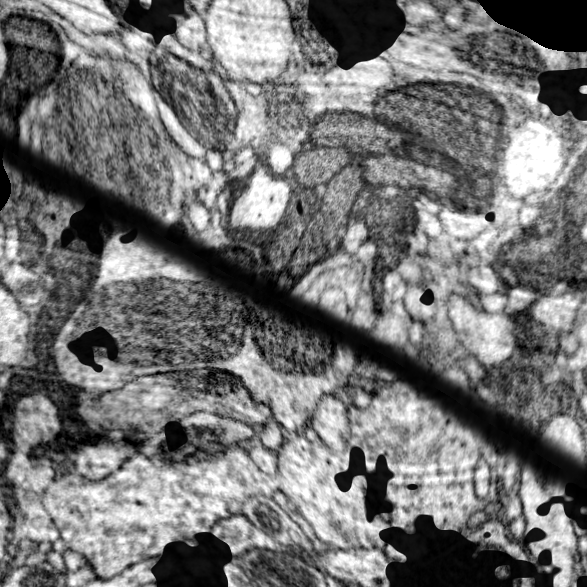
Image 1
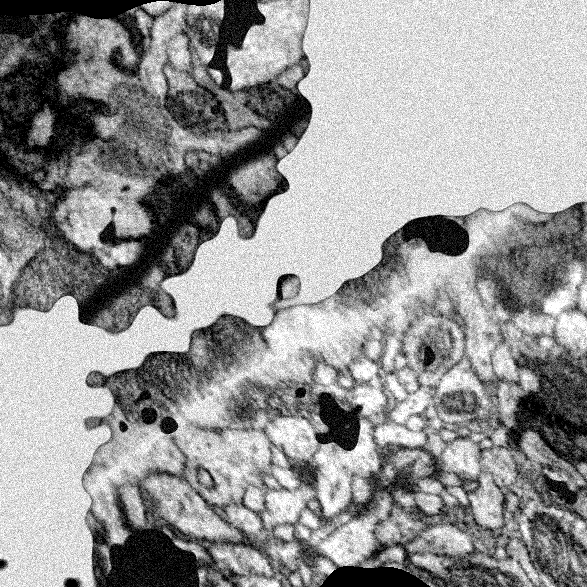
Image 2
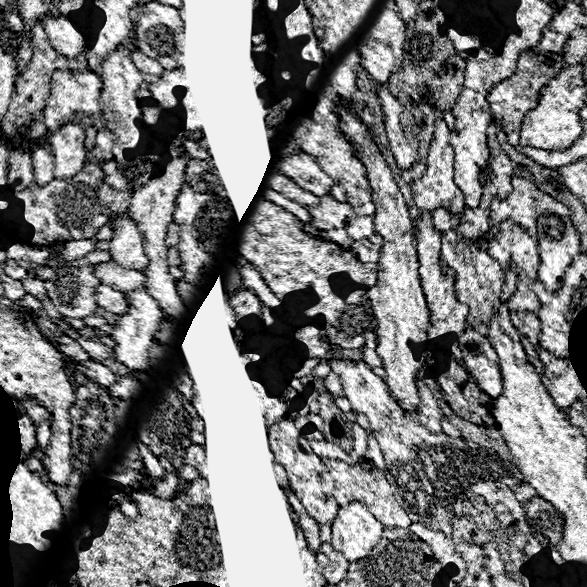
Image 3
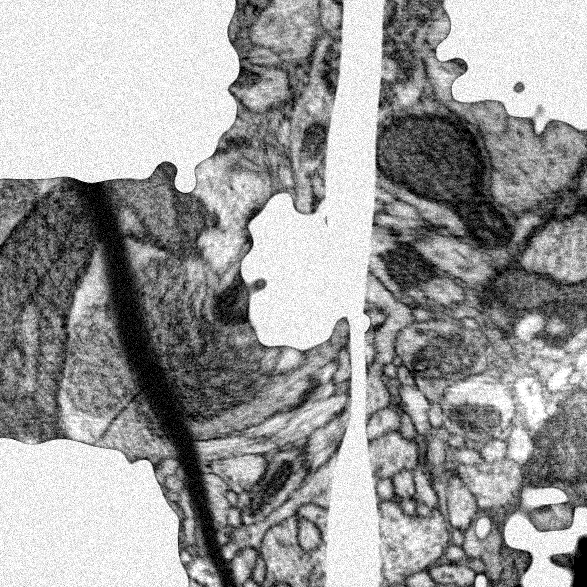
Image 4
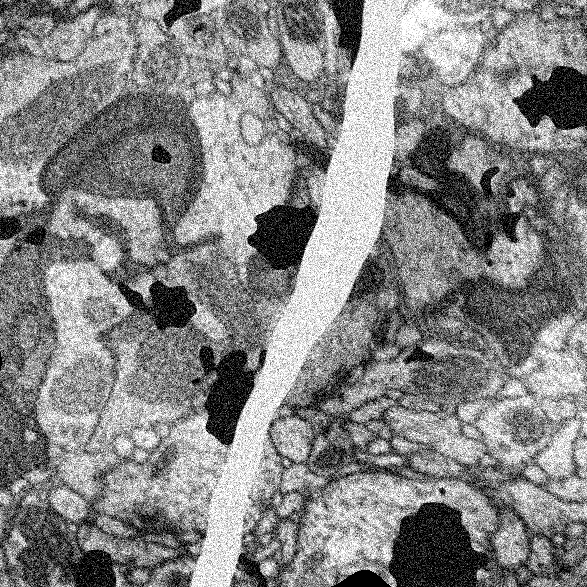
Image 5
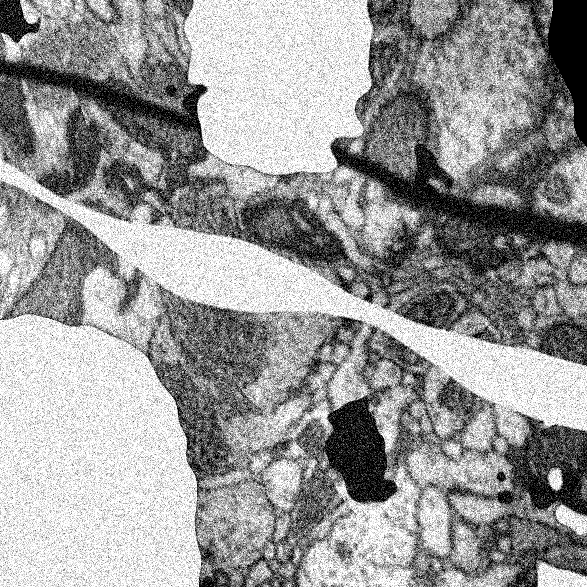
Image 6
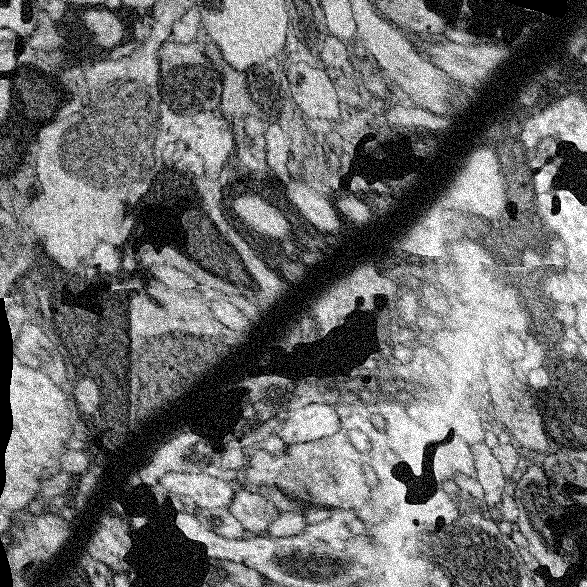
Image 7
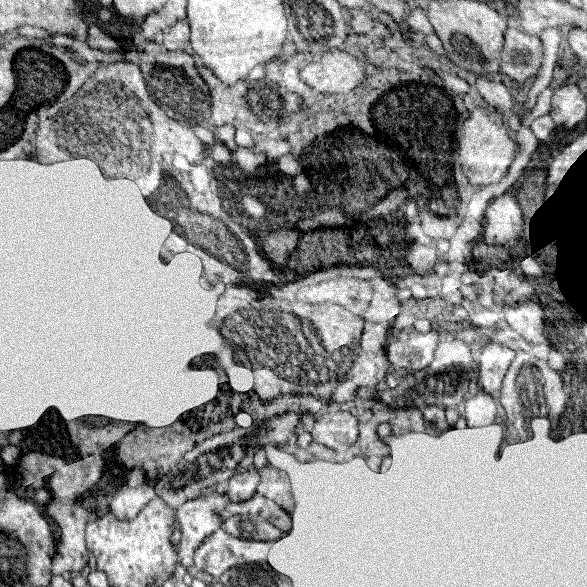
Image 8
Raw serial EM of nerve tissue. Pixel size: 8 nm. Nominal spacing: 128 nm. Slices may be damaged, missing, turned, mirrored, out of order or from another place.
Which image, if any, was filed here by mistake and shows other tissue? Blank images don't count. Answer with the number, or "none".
3

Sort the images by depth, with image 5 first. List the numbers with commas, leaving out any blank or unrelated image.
5, 6, 4, 2, 7, 8, 1

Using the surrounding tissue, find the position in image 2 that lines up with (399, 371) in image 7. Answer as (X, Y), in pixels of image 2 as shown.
(383, 389)

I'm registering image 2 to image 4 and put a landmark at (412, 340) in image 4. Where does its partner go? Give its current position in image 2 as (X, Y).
(403, 344)

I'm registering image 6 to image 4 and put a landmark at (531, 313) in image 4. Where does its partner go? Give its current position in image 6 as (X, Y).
(496, 236)

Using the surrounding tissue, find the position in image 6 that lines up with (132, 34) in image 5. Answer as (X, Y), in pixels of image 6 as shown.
(126, 28)

